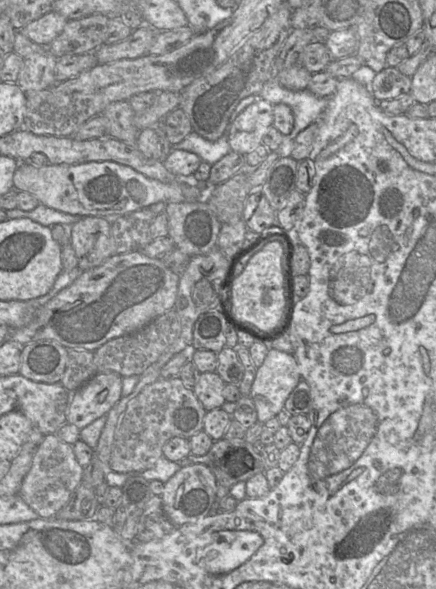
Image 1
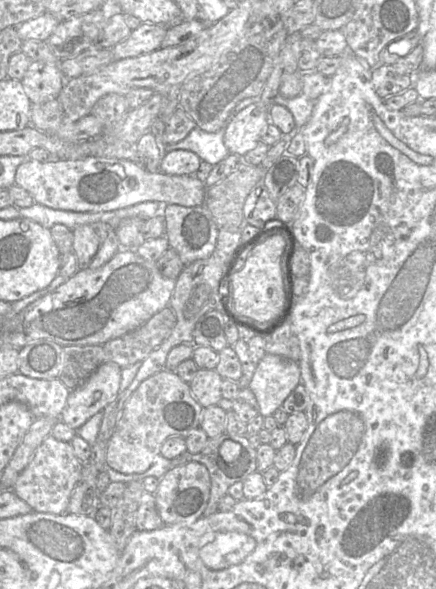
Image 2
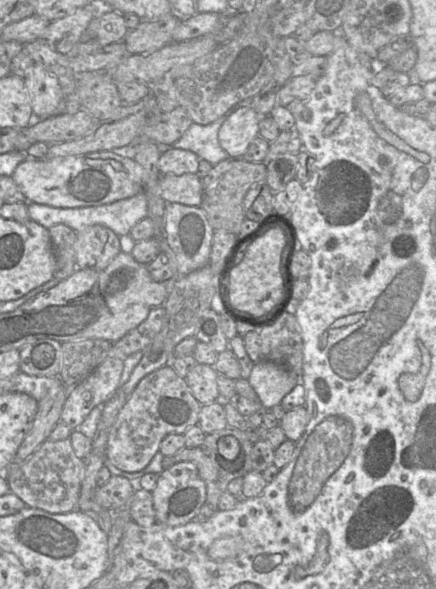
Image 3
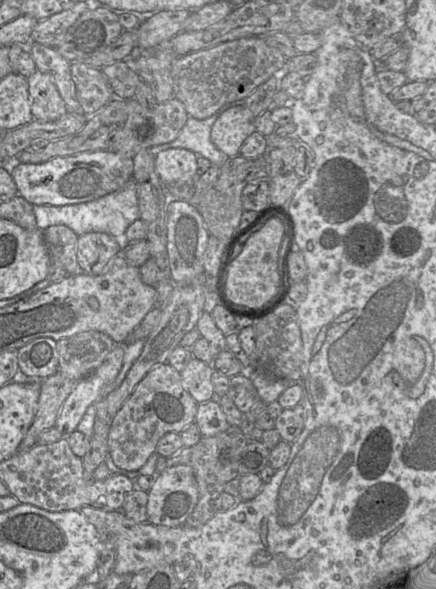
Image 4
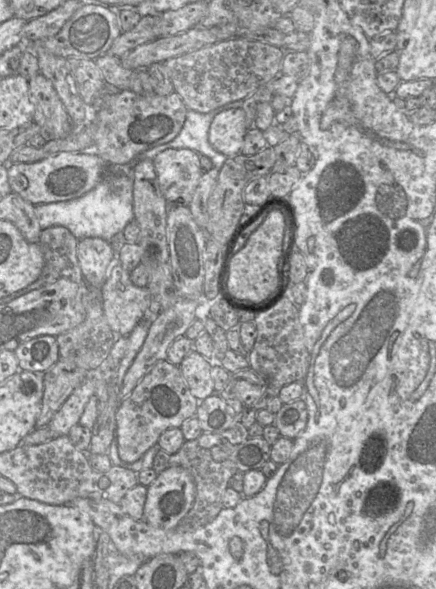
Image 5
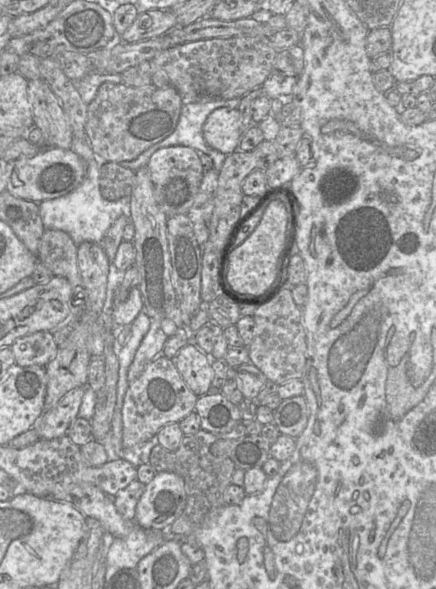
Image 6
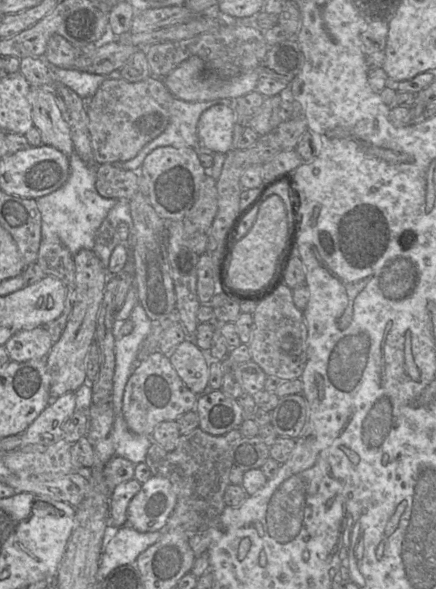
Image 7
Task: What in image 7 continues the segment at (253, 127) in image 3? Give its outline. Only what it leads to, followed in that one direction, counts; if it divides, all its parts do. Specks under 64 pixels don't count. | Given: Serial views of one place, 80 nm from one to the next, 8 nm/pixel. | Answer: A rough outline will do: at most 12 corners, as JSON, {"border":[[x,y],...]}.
{"border":[[217,104],[197,124],[200,146],[232,150],[235,111]]}

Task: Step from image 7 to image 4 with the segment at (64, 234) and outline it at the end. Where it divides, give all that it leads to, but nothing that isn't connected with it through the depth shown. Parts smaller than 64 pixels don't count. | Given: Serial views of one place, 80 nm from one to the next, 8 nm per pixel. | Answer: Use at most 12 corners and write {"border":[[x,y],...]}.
{"border":[[136,182],[85,203],[33,205],[41,231],[123,239],[140,219]]}

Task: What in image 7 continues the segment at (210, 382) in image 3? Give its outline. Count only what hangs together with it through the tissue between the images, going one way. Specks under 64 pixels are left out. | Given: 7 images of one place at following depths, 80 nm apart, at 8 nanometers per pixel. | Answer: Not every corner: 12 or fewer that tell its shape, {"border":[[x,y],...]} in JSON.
{"border":[[193,338],[169,360],[184,384],[201,395],[208,385],[209,351]]}

